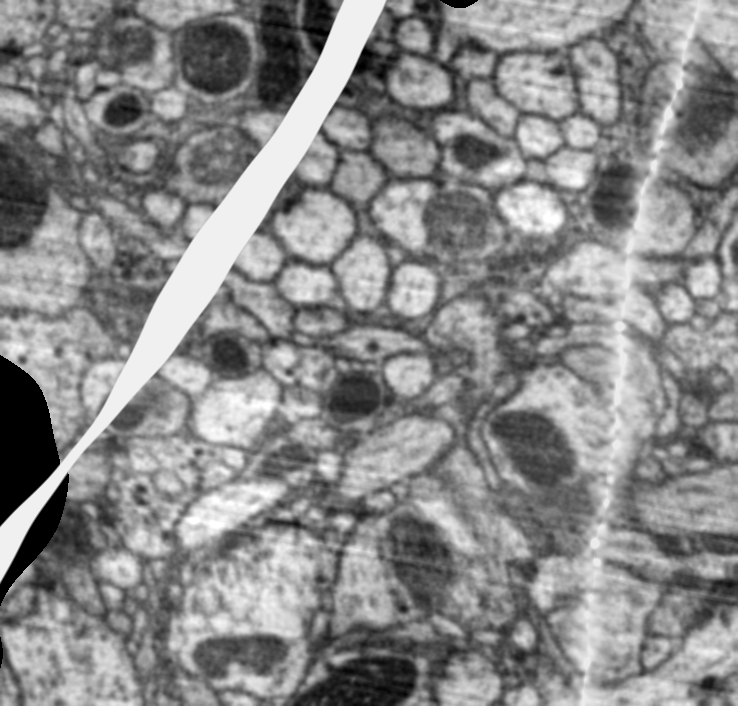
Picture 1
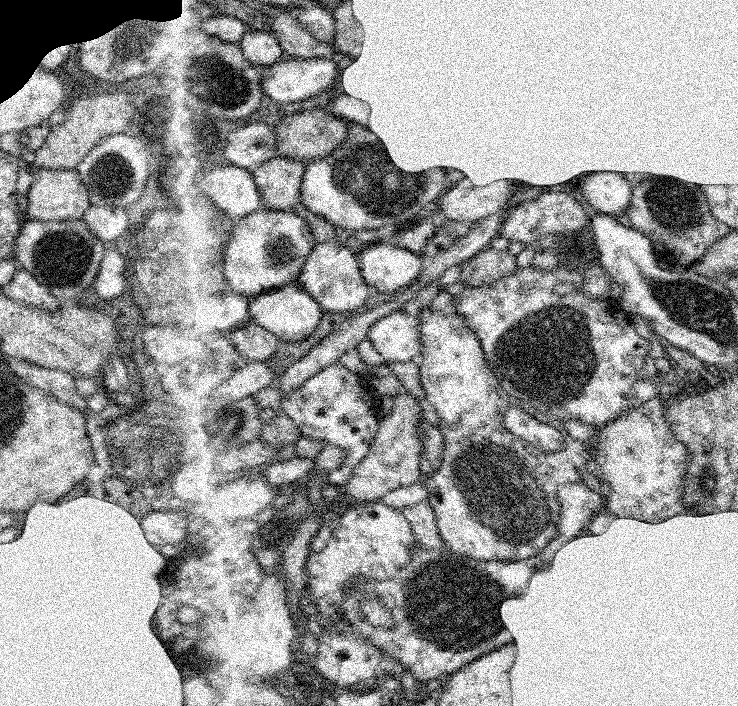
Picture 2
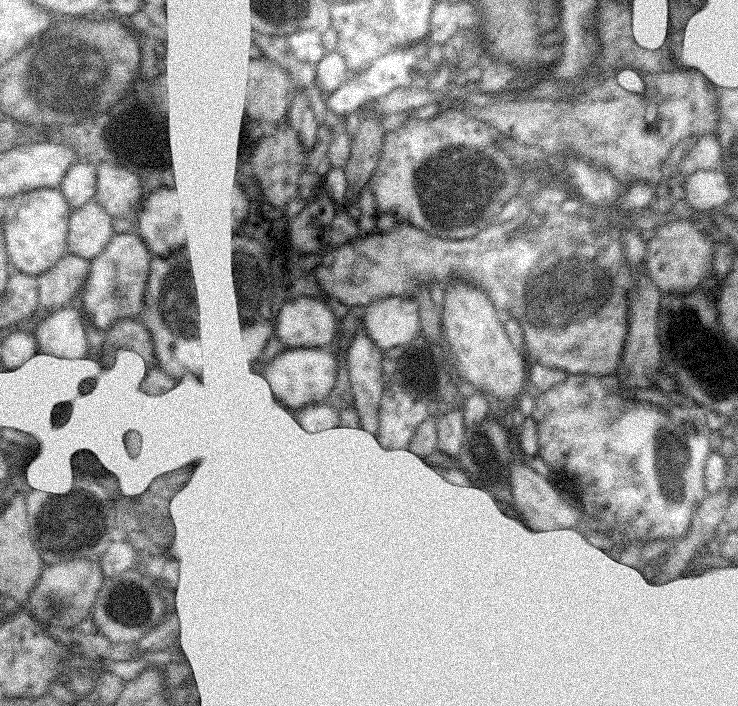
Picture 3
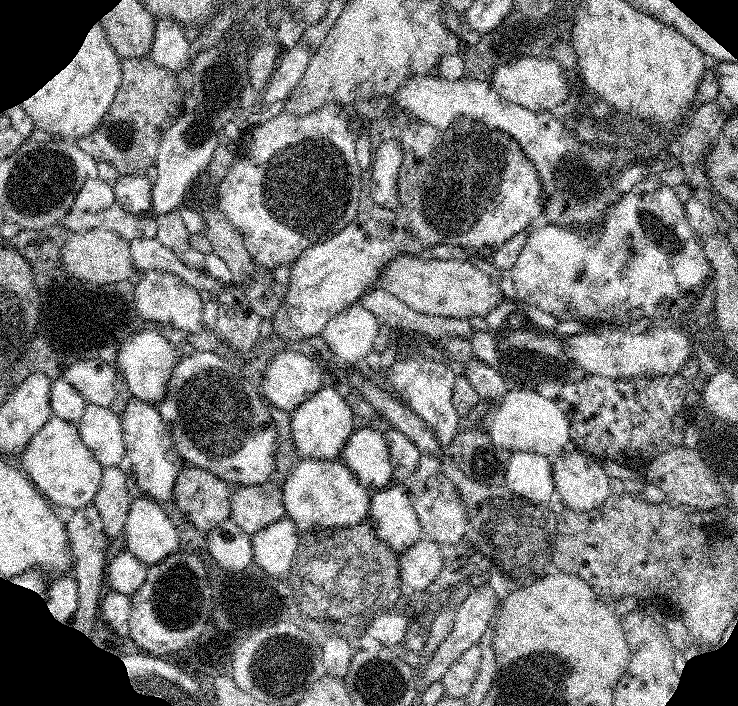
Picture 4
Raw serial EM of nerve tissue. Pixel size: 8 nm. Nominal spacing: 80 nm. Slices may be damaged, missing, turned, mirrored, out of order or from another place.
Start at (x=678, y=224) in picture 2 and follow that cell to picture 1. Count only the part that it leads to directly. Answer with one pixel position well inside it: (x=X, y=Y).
(x=704, y=344)

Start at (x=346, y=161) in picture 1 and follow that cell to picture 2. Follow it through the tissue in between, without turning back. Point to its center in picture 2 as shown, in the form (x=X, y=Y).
(x=279, y=179)

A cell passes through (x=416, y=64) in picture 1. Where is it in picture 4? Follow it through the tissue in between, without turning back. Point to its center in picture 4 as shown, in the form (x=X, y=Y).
(x=151, y=537)

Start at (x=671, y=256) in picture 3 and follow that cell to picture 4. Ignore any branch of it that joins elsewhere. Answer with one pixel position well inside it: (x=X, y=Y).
(x=538, y=84)

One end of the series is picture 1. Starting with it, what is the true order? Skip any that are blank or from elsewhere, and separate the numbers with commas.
1, 3, 4, 2

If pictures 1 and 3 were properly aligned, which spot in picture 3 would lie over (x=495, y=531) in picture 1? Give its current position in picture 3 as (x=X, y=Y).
(x=538, y=220)

